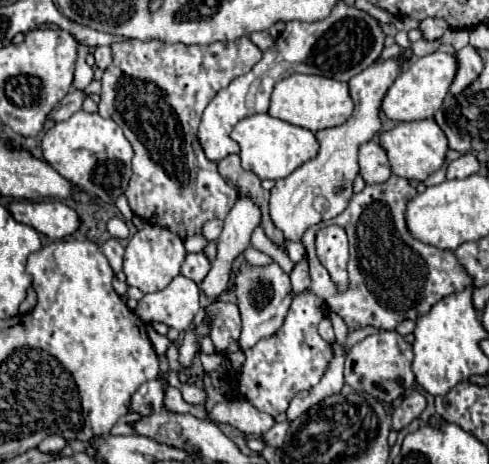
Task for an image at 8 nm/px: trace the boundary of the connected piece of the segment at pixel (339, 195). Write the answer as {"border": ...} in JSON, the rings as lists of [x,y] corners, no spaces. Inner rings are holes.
{"border":[[[387,59],[383,63],[373,63],[359,75],[351,79],[351,97],[355,101],[355,111],[347,119],[347,123],[331,129],[317,131],[319,139],[319,153],[311,161],[297,167],[291,175],[275,181],[275,187],[271,189],[271,201],[269,201],[269,215],[277,229],[283,231],[287,241],[301,241],[303,233],[321,221],[329,221],[343,213],[347,209],[351,197],[353,197],[353,181],[359,173],[357,163],[357,151],[363,143],[371,141],[381,131],[381,119],[379,109],[381,101],[391,87],[391,83],[397,79],[397,75],[407,65],[399,65],[399,61]]]}

